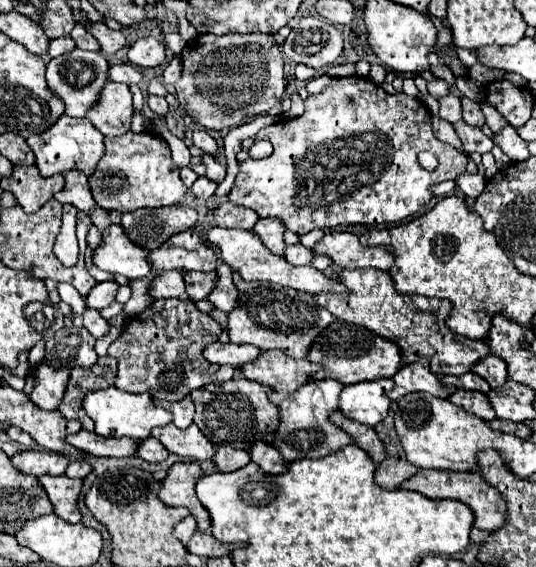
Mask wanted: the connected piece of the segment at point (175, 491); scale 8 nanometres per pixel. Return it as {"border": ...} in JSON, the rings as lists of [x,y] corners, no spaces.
{"border":[[[176,463],[162,481],[158,497],[162,497],[166,505],[186,507],[198,521],[198,529],[210,531],[210,515],[206,513],[206,509],[202,509],[202,503],[194,493],[194,485],[198,483],[200,477],[202,469],[198,463]]]}

